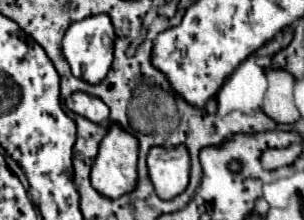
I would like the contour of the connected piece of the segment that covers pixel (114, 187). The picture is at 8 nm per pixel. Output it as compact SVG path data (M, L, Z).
M111 123L91 169L91 183L105 197L129 193L137 181L139 141L119 123Z

